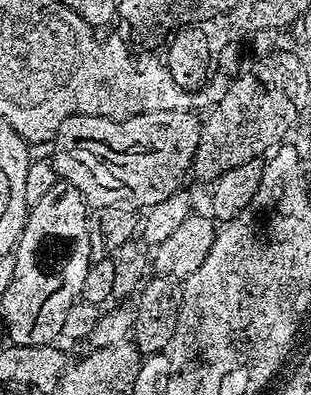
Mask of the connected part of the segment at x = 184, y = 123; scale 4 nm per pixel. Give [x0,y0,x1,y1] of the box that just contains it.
[49,110,201,208]

